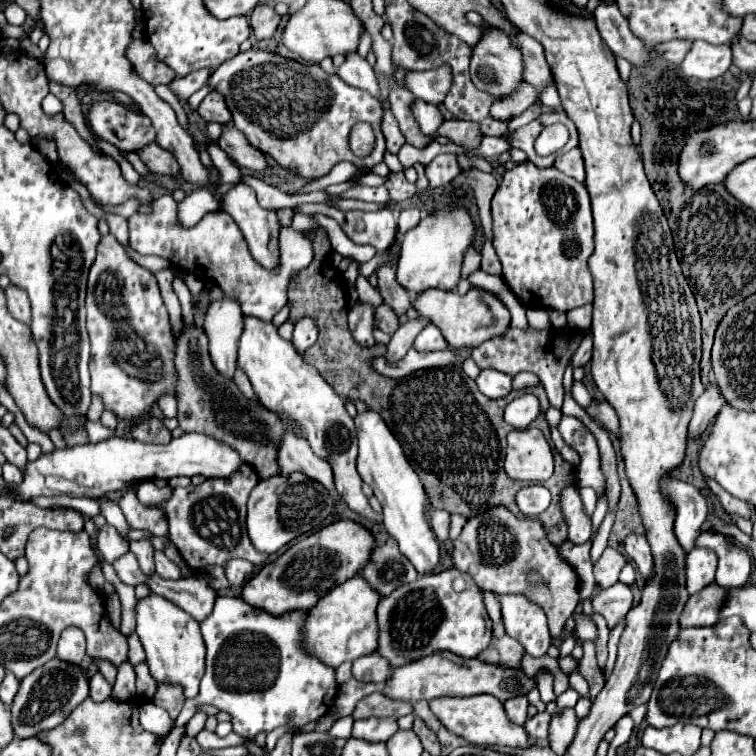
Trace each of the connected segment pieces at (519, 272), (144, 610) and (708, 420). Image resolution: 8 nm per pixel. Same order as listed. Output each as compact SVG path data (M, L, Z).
M522 162L518 166L514 166L512 170L508 170L504 174L502 184L498 186L494 198L492 198L492 246L500 258L502 264L502 278L508 284L508 288L516 294L516 298L520 300L520 304L524 308L544 308L544 310L560 310L560 312L570 312L574 308L580 308L584 304L592 304L594 300L594 284L592 284L592 274L588 270L588 258L594 252L594 226L592 226L592 208L590 208L590 198L588 198L588 190L582 184L576 184L576 180L572 180L570 176L564 176L560 170L552 168L536 168L532 162Z
M158 594L140 598L134 606L136 634L146 650L146 662L156 682L184 686L186 698L194 698L199 692L200 678L204 676L204 640L200 636L198 622L182 608L176 608L170 600Z
M706 388L704 394L696 400L694 406L694 416L688 424L688 436L698 440L704 436L704 432L710 428L710 424L714 422L714 418L718 416L720 408L724 404L724 398L720 394L720 390L714 388Z

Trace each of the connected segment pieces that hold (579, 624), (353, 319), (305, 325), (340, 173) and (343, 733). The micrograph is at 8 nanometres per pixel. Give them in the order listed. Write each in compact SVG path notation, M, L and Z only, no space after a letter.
M584 612L576 616L576 636L586 642L586 640L594 640L596 642L596 626L592 622L590 616L586 616Z
M356 302L350 312L348 312L348 322L350 322L350 332L356 342L372 346L374 344L374 308L366 302Z
M302 318L296 322L296 330L294 330L294 346L296 350L302 354L308 346L312 346L318 338L318 326L312 318Z
M350 162L336 164L330 173L322 178L306 183L297 194L307 194L313 191L325 190L329 185L346 182L356 174L357 168Z
M343 717L337 720L329 730L329 734L334 738L349 738L351 736L354 719L352 717Z

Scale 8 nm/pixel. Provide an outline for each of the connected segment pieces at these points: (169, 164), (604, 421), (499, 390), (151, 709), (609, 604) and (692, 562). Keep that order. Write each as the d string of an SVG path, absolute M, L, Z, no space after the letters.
M152 142L148 148L142 148L138 152L138 156L142 158L142 162L154 174L160 174L160 176L178 176L178 172L180 172L180 166L178 166L176 158L168 150L162 150L156 142Z
M592 400L590 406L586 408L586 412L590 416L594 416L608 432L612 432L614 436L618 436L618 416L616 416L614 408L608 402L596 402L596 400Z
M482 370L476 382L478 382L480 392L494 400L508 396L512 390L512 376L504 372L496 372L496 370Z
M146 702L140 708L140 724L144 730L156 734L156 736L168 736L168 732L174 726L174 720L168 716L168 712L152 702Z
M616 582L614 586L602 590L594 600L592 600L594 612L602 614L608 622L608 630L612 630L620 618L624 618L628 614L628 610L632 608L632 590L622 584Z
M708 548L692 550L686 556L686 580L688 580L688 592L694 594L700 588L714 582L714 572L718 566L718 556Z

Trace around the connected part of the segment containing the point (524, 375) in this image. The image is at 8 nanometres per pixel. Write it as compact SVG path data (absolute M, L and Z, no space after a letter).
M520 372L514 376L514 388L516 390L526 390L526 388L532 388L532 386L538 386L538 378L530 372Z

